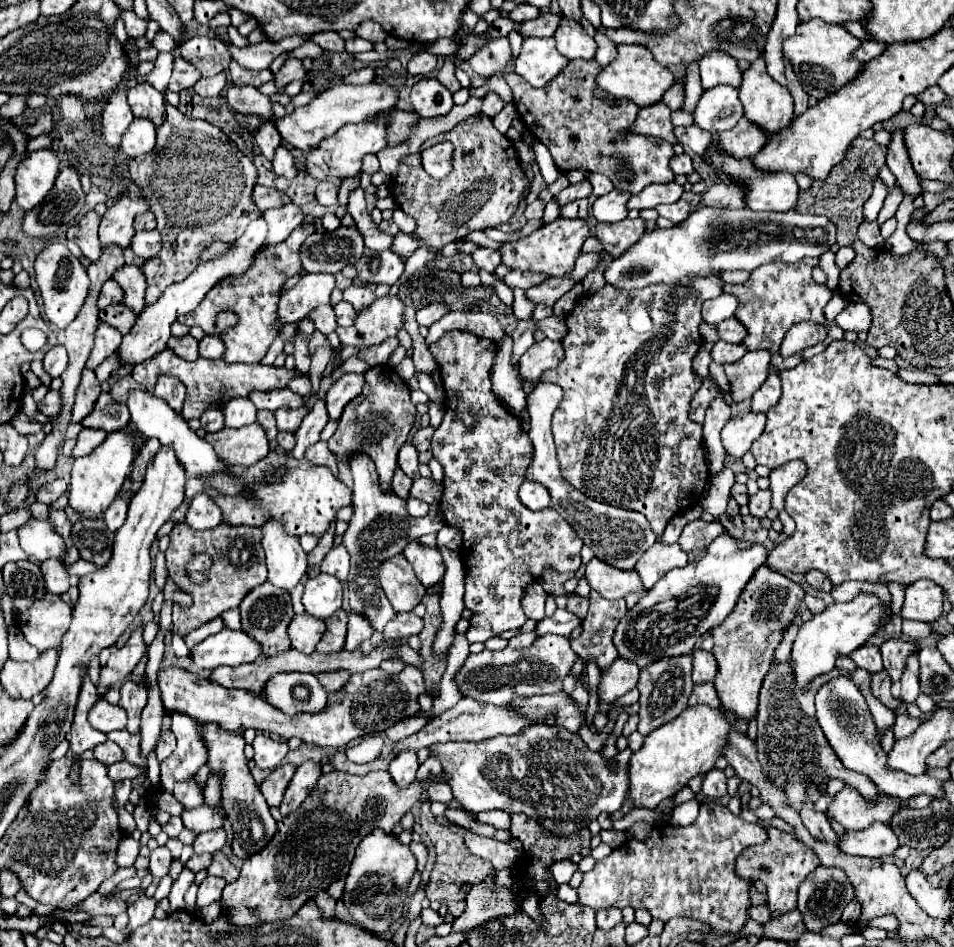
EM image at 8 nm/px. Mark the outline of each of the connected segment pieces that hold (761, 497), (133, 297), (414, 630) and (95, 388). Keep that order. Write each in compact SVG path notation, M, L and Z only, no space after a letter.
M770 490L758 492L756 496L752 496L748 506L750 506L750 514L752 514L754 518L764 518L766 512L770 510Z
M124 264L114 272L112 278L124 290L124 306L128 306L134 314L140 314L144 310L144 292L146 292L146 280L142 276L142 270L138 266Z
M402 612L402 614L398 614L394 620L390 620L390 624L386 624L386 628L384 628L384 638L386 638L386 640L406 642L410 636L420 634L422 628L424 628L422 618L418 618L414 612Z
M88 368L82 370L82 382L80 388L76 392L76 404L74 404L74 412L72 412L72 422L82 422L82 418L92 412L96 398L100 396L100 382L96 380L96 374Z

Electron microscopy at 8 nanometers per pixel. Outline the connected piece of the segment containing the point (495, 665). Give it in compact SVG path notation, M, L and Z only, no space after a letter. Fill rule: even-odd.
M546 634L536 638L528 648L514 650L506 646L504 650L482 650L480 654L470 654L456 674L456 682L468 698L502 706L522 696L560 692L562 682L576 660L578 654L570 648L568 638Z

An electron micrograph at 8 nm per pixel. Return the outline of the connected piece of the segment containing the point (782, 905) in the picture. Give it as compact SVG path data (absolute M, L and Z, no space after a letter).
M766 828L768 840L764 844L748 846L738 858L736 858L736 874L742 880L762 880L768 888L768 902L766 906L772 912L786 914L796 908L796 894L798 894L798 884L808 876L816 866L818 866L818 856L814 856L812 848L804 846L796 836L786 834L778 828Z

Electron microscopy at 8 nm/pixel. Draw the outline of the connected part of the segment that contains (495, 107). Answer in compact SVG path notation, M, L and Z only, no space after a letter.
M488 92L486 98L484 98L484 104L482 104L482 112L492 118L492 116L496 116L502 110L502 106L504 106L502 98L496 92Z

